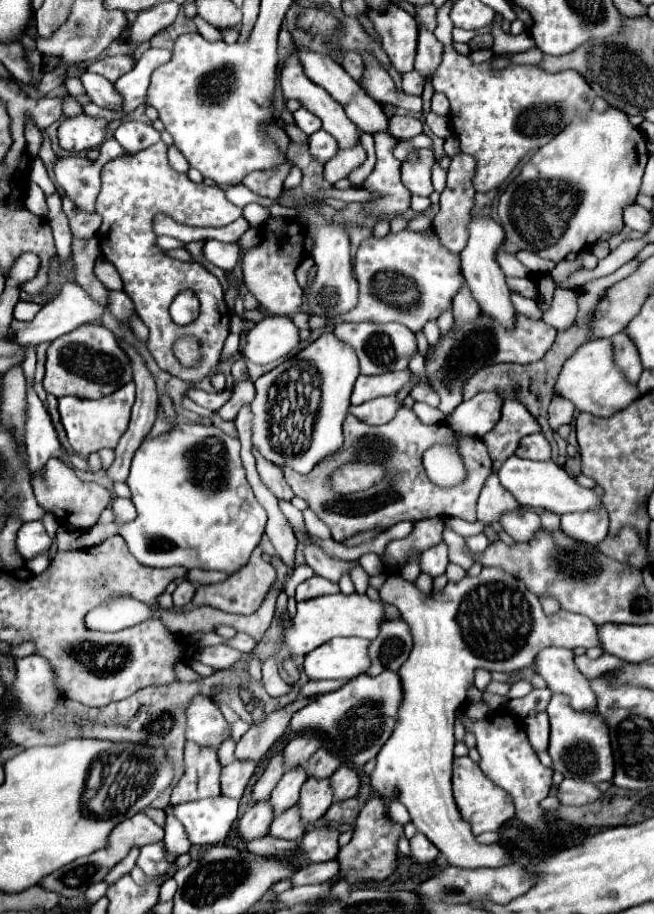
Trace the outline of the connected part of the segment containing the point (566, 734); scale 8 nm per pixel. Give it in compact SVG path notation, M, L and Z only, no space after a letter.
M552 695L552 701L546 709L550 717L550 747L548 753L552 757L552 769L560 771L564 777L600 783L612 781L614 777L614 759L610 749L608 725L600 719L598 713L578 713L568 705L566 695Z

